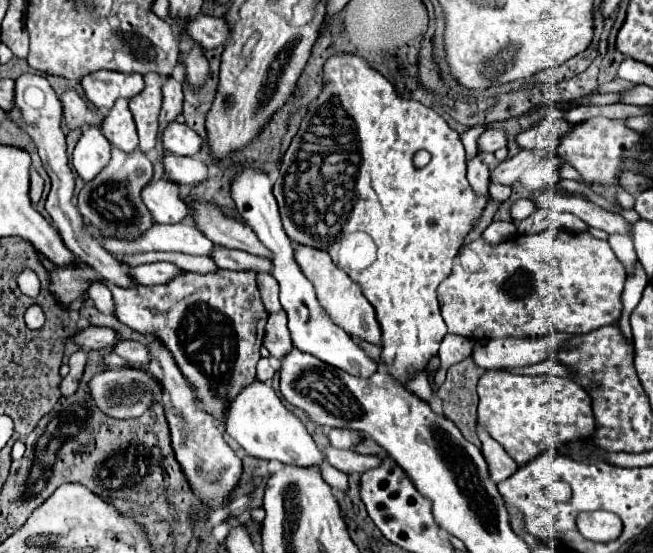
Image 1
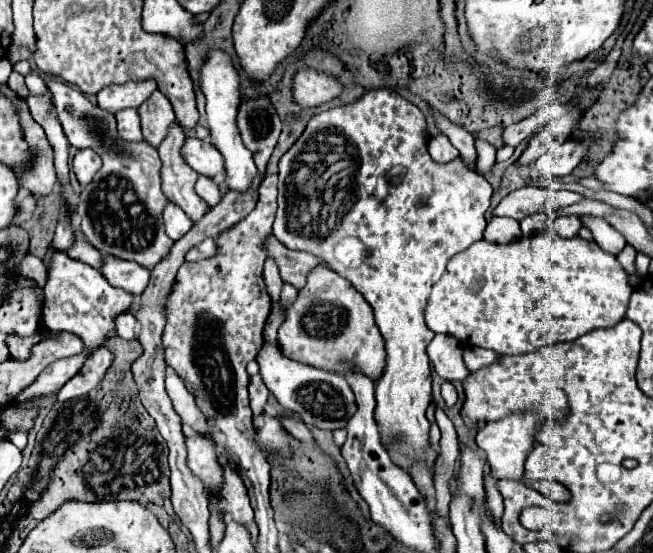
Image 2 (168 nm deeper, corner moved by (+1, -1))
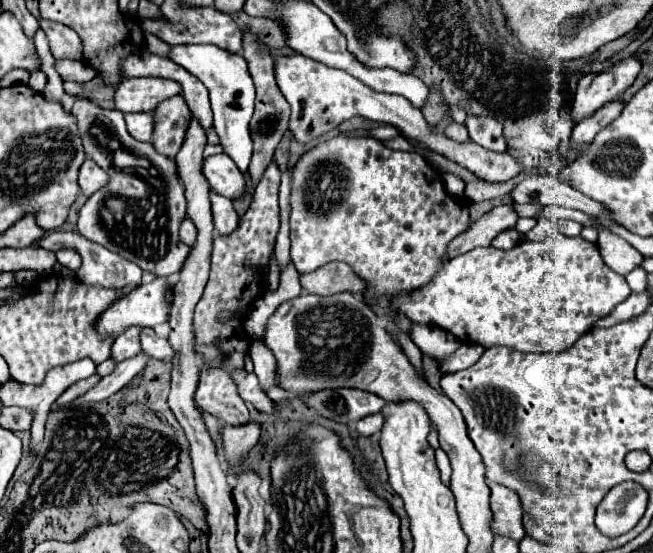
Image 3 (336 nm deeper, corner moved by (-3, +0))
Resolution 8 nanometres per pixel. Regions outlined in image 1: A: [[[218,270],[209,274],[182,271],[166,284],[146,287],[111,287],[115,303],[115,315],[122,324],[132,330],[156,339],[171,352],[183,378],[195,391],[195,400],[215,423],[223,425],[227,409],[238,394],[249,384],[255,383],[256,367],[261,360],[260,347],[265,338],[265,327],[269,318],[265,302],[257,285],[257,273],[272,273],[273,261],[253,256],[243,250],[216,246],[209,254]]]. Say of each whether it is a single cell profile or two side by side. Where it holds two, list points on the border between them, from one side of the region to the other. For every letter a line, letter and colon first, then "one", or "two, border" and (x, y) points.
A: two, border (219, 269), (251, 269), (256, 273)

